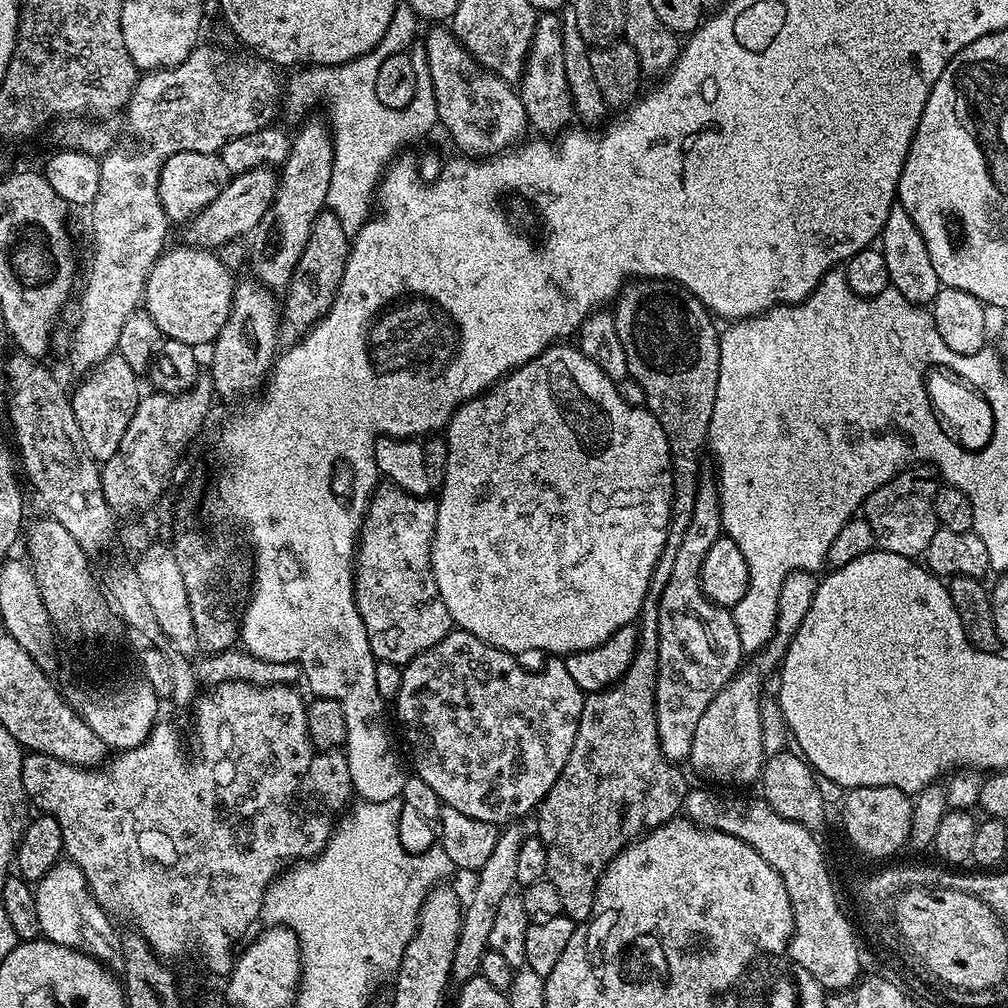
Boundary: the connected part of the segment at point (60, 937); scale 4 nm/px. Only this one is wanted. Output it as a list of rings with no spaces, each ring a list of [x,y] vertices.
[[[67,858],[59,859],[43,879],[34,884],[34,891],[38,902],[38,922],[42,925],[40,934],[43,939],[58,946],[85,952],[113,970],[123,965],[121,933],[116,933],[117,925],[113,917],[104,912],[102,906],[98,906],[82,870],[78,870],[76,864]]]

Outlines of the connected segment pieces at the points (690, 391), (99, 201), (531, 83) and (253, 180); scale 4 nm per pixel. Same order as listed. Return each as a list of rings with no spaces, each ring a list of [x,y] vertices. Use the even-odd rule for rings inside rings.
[[[636,278],[631,282],[625,283],[621,293],[614,301],[614,315],[616,317],[616,333],[618,338],[622,338],[622,350],[626,350],[626,366],[628,367],[628,375],[631,379],[638,382],[638,386],[642,386],[642,390],[646,390],[646,402],[644,407],[654,414],[654,418],[658,418],[658,422],[662,426],[662,430],[668,439],[670,446],[670,454],[672,455],[672,497],[670,498],[670,526],[666,534],[666,546],[662,550],[662,554],[658,558],[658,562],[654,566],[654,574],[652,581],[648,587],[648,593],[644,599],[644,605],[640,607],[640,614],[638,617],[638,627],[640,629],[640,645],[634,654],[634,662],[630,662],[630,666],[626,666],[626,674],[620,679],[617,684],[612,684],[608,688],[604,688],[600,692],[590,692],[585,695],[584,705],[582,706],[582,714],[578,722],[578,734],[574,734],[574,746],[570,750],[570,758],[566,758],[566,766],[562,770],[562,774],[558,774],[558,778],[554,782],[554,786],[550,786],[550,790],[544,795],[543,800],[540,802],[540,807],[535,813],[536,828],[535,831],[540,837],[540,841],[544,844],[544,849],[548,852],[548,871],[546,879],[549,880],[554,886],[554,890],[558,890],[558,895],[562,897],[562,913],[569,916],[571,920],[583,922],[589,920],[592,916],[592,911],[596,905],[596,888],[600,884],[602,874],[608,868],[608,864],[612,859],[617,856],[622,849],[626,847],[631,841],[637,839],[645,831],[651,830],[662,826],[668,820],[675,820],[681,815],[684,807],[684,801],[688,799],[690,791],[690,783],[679,772],[677,765],[666,758],[666,754],[662,754],[662,746],[660,745],[660,738],[658,736],[658,722],[656,721],[656,683],[658,682],[658,666],[660,665],[660,639],[658,638],[658,606],[662,602],[662,590],[666,590],[666,582],[670,582],[670,573],[674,570],[674,558],[678,555],[679,546],[682,543],[682,537],[686,535],[686,526],[690,526],[690,518],[694,518],[694,498],[698,498],[698,490],[700,489],[700,481],[702,473],[700,473],[700,459],[703,458],[704,452],[706,456],[706,449],[709,447],[708,442],[708,427],[712,421],[714,414],[714,398],[718,390],[718,366],[720,365],[720,338],[721,333],[716,332],[717,321],[714,319],[708,307],[695,296],[690,290],[686,290],[674,280],[653,280],[651,278]]]
[[[201,43],[185,60],[178,62],[178,66],[160,68],[156,72],[144,72],[137,79],[136,89],[128,100],[126,109],[128,132],[132,135],[132,140],[136,144],[130,145],[129,148],[113,147],[112,151],[102,157],[100,160],[100,178],[98,180],[98,198],[90,206],[90,212],[92,212],[92,236],[96,239],[96,250],[92,256],[92,273],[88,276],[88,282],[80,300],[80,321],[77,322],[76,333],[72,336],[70,360],[74,371],[87,374],[92,369],[97,368],[107,356],[113,355],[116,352],[118,338],[122,334],[122,325],[125,324],[126,318],[130,318],[130,314],[134,314],[141,307],[144,298],[144,287],[148,285],[148,275],[156,264],[156,259],[161,252],[165,251],[166,243],[164,244],[164,239],[167,238],[168,227],[170,227],[170,221],[166,210],[162,206],[162,198],[160,197],[160,171],[166,162],[166,158],[170,158],[176,152],[185,151],[186,146],[194,146],[197,152],[219,153],[220,149],[226,146],[226,142],[230,142],[234,138],[242,138],[242,134],[252,134],[254,130],[267,128],[275,121],[272,119],[276,116],[276,107],[282,104],[282,76],[280,80],[279,74],[276,73],[279,72],[277,65],[269,64],[267,60],[253,58],[251,55],[248,56],[231,56],[230,53],[223,52],[220,48],[211,48],[210,45]]]
[[[545,12],[537,19],[534,38],[530,42],[530,50],[524,63],[524,72],[518,81],[518,91],[528,115],[529,125],[535,131],[537,128],[540,131],[537,133],[540,134],[563,133],[573,123],[571,120],[574,120],[570,86],[566,86],[566,70],[562,59],[563,33],[564,26],[556,12]]]
[[[271,167],[251,168],[249,172],[237,172],[228,184],[197,216],[183,225],[185,245],[193,248],[218,250],[226,242],[251,237],[252,231],[262,222],[262,214],[270,210],[276,197],[278,176]]]

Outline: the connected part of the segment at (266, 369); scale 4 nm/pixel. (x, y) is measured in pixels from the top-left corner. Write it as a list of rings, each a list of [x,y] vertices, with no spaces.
[[[247,278],[232,289],[230,318],[210,345],[212,351],[212,391],[224,400],[247,401],[263,389],[278,355],[276,335],[282,328],[282,308],[273,289],[265,288],[259,280]]]

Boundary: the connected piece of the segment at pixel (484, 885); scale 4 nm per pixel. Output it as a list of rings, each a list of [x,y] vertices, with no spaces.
[[[513,822],[503,829],[498,838],[498,846],[494,846],[486,866],[475,873],[476,885],[472,888],[472,897],[466,900],[464,908],[464,921],[460,927],[460,941],[454,950],[454,962],[452,963],[452,980],[463,982],[477,975],[484,953],[489,951],[490,930],[494,927],[494,918],[498,915],[498,906],[502,898],[513,895],[517,887],[518,878],[518,852],[524,841],[525,829],[520,829],[519,823]]]

